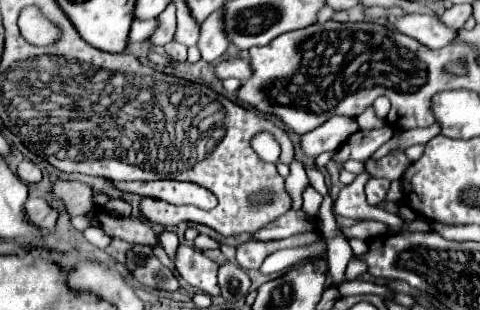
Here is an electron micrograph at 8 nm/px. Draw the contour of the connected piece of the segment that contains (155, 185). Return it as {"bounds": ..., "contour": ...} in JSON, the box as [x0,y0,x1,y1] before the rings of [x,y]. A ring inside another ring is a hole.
{"bounds":[112,181,216,209],"contour":[[[112,181],[118,191],[154,197],[172,205],[194,205],[198,209],[214,209],[216,197],[204,187],[184,181]]]}

